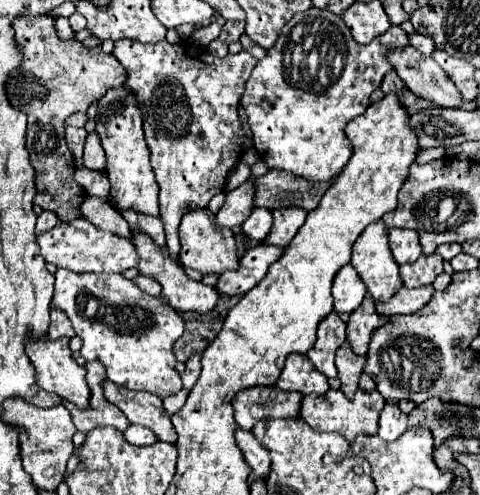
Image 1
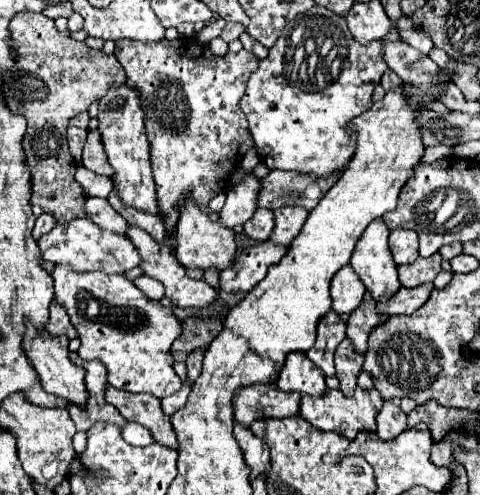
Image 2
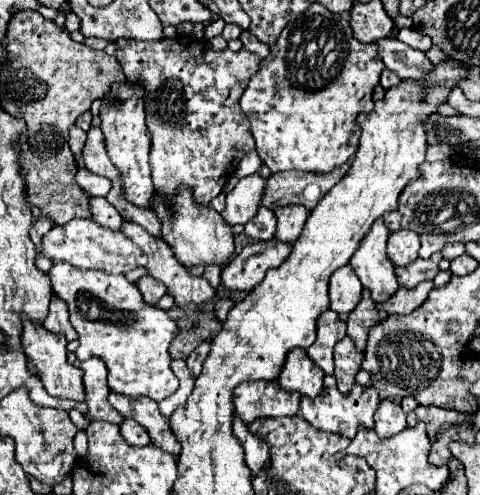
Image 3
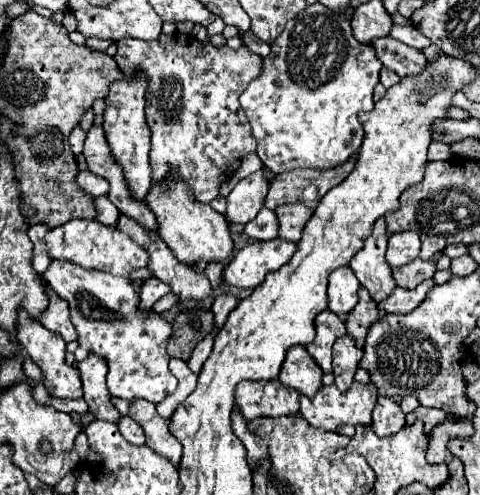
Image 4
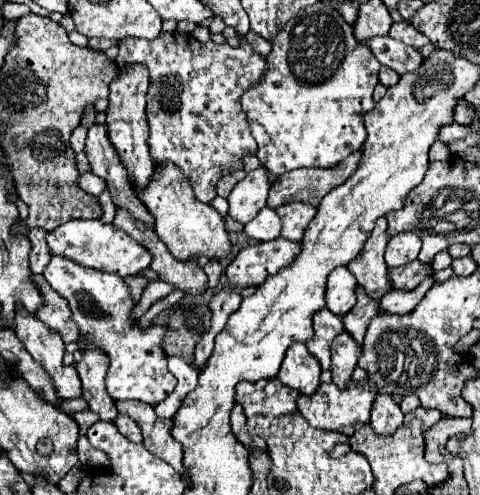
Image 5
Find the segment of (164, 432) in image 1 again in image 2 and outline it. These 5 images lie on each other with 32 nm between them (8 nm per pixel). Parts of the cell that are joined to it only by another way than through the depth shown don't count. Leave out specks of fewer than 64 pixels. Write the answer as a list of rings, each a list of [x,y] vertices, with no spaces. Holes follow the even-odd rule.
[[[108,384],[106,400],[120,410],[120,414],[128,422],[138,422],[146,426],[158,444],[168,444],[170,448],[178,448],[176,432],[172,430],[170,416],[162,412],[160,400],[152,394],[132,394],[118,390]]]

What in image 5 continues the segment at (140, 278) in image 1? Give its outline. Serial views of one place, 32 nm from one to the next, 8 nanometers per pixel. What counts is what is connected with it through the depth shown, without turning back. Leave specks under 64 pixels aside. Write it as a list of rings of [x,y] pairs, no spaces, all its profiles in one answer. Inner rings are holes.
[[[162,280],[150,281],[142,294],[139,304],[132,311],[132,318],[139,322],[140,318],[149,310],[153,303],[167,296],[172,291],[174,291],[174,287],[167,282]]]

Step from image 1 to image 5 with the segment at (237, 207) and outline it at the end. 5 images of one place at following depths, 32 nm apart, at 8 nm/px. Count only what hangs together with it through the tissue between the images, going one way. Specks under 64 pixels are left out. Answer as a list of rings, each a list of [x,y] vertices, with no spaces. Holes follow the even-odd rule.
[[[258,168],[246,178],[242,178],[228,196],[228,216],[236,222],[250,222],[264,206],[270,190],[270,180],[266,176],[266,168]]]

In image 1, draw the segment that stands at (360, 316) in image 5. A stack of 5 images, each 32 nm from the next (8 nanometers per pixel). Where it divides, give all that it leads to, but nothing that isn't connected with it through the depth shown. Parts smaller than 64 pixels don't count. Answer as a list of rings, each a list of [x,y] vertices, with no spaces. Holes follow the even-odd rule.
[[[366,296],[360,308],[356,308],[348,320],[348,342],[352,352],[358,356],[366,356],[374,330],[378,330],[384,324],[386,324],[386,318],[376,314],[372,296]]]

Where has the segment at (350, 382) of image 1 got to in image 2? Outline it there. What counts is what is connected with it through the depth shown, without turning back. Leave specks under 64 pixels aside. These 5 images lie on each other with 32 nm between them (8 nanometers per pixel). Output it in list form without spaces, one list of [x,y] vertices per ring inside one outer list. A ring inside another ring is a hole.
[[[346,338],[338,348],[336,348],[336,376],[340,380],[340,390],[344,392],[344,396],[352,396],[356,390],[356,380],[358,374],[362,372],[362,364],[364,364],[364,356],[356,354],[350,340]]]

